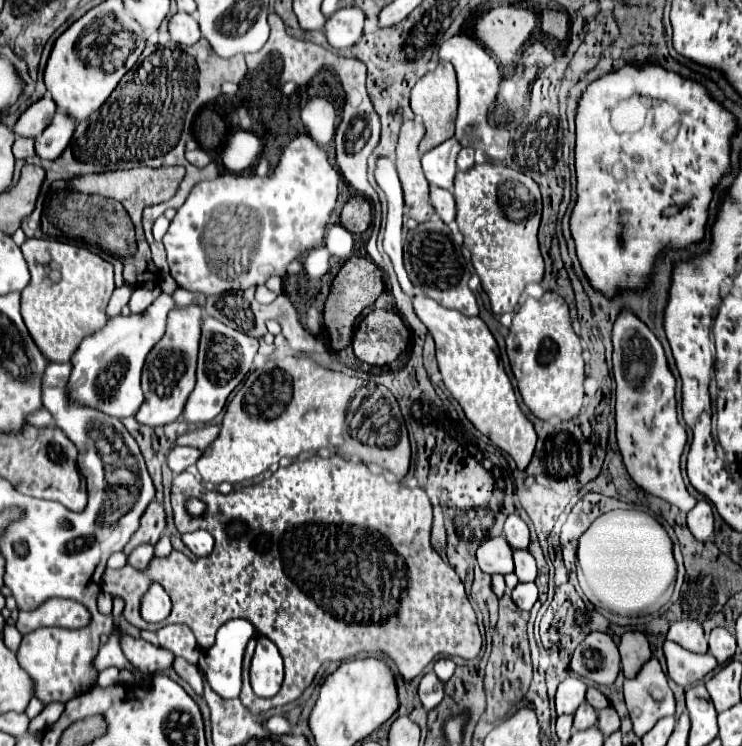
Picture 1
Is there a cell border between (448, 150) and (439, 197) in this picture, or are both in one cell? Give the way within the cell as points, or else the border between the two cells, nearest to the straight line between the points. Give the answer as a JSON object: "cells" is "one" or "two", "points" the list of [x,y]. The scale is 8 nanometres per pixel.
{"cells":"two","points":[[430,201],[431,187],[440,187],[443,189],[447,189],[447,191],[451,191]]}

